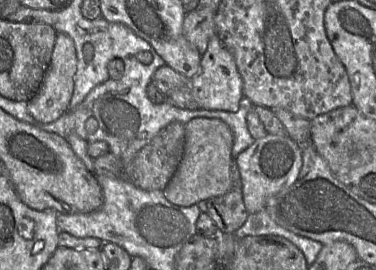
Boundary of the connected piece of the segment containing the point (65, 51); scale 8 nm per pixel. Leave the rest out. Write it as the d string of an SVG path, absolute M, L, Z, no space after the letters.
M57 33L50 65L37 93L27 101L27 110L34 119L49 123L68 109L74 90L77 56L72 38Z

